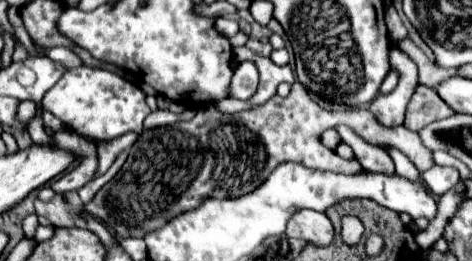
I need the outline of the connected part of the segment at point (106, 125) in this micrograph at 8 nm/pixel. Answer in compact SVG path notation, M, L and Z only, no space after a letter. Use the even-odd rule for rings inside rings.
M80 65L76 69L70 69L64 73L64 77L54 85L50 91L46 91L42 99L42 107L56 115L66 127L74 129L80 135L88 135L94 139L116 139L124 133L142 133L142 123L146 115L150 113L150 107L146 105L146 95L142 89L104 69L92 69L86 65Z

